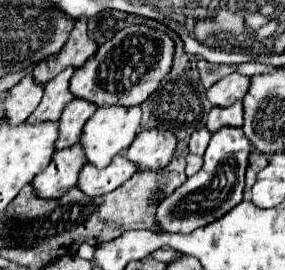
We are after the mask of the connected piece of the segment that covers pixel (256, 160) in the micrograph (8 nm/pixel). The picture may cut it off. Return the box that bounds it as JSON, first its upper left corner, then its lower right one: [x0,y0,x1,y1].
[246,152,268,190]

